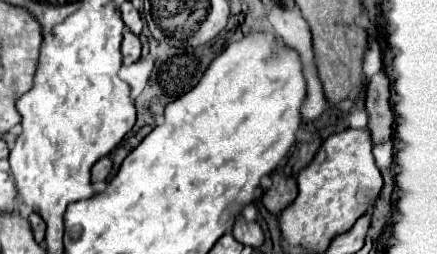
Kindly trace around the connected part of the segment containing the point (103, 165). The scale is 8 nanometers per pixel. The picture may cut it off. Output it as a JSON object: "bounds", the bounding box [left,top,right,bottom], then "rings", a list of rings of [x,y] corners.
{"bounds":[92,156,112,182],"rings":[[[108,156],[100,158],[92,168],[92,182],[106,182],[110,172],[112,172],[112,160]]]}

